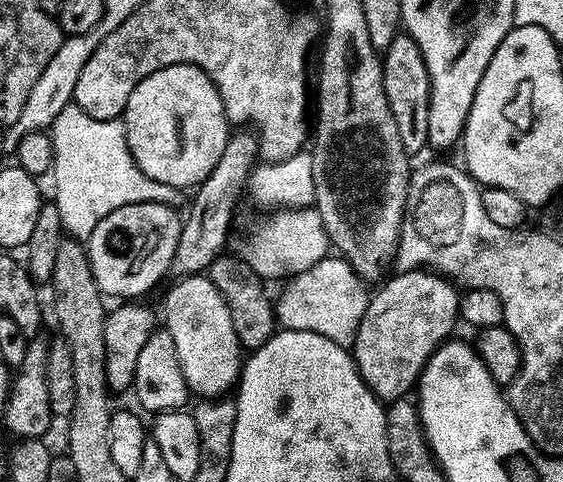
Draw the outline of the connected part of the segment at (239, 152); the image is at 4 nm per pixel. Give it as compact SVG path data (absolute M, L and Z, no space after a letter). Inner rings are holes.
M235 129L228 134L225 141L225 150L221 153L221 161L213 165L213 173L205 177L205 181L194 188L191 199L191 208L188 209L187 215L182 216L183 228L181 237L177 241L177 253L173 253L170 274L175 277L184 275L202 275L208 267L217 261L217 257L224 254L227 243L227 234L231 231L231 218L235 215L235 205L239 201L239 194L245 191L248 186L248 179L251 178L251 172L254 170L259 159L259 139L255 136L254 130Z

